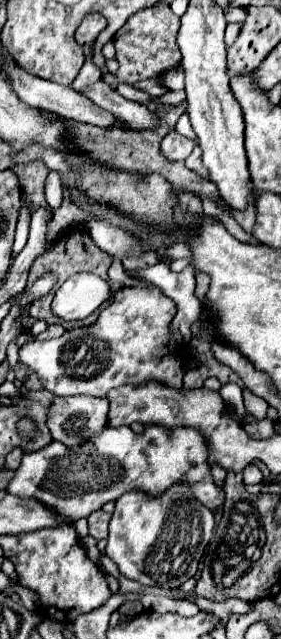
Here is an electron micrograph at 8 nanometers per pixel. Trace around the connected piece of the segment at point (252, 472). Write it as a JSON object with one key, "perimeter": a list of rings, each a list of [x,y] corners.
{"perimeter":[[[256,465],[244,467],[242,475],[244,475],[244,483],[246,483],[246,485],[254,485],[254,483],[260,483],[260,481],[262,481],[262,473],[260,473],[260,469],[258,469]]]}

